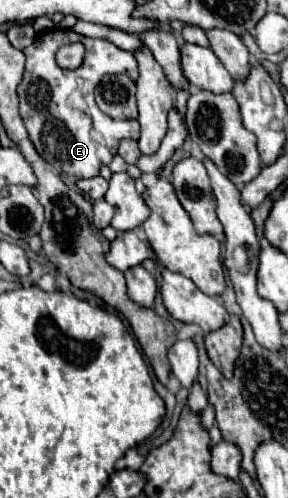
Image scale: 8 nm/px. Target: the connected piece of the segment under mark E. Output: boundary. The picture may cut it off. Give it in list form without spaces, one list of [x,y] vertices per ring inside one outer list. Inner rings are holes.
[[[52,29],[36,35],[34,43],[24,49],[26,71],[18,85],[20,117],[28,129],[28,137],[36,151],[58,171],[76,175],[78,179],[92,179],[100,175],[102,165],[110,165],[122,139],[138,139],[138,121],[116,121],[104,115],[94,103],[94,89],[104,75],[125,74],[138,79],[138,63],[132,53],[118,49],[110,41],[90,39],[72,29]],[[82,41],[86,47],[84,63],[76,69],[60,69],[56,65],[56,51],[66,43]]]

